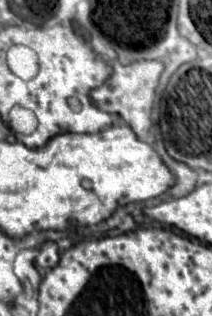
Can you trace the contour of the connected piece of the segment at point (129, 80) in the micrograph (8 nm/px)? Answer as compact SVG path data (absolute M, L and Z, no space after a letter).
M134 62L128 66L112 64L110 78L102 86L98 86L90 92L90 100L94 102L94 106L98 106L110 114L118 114L120 120L124 124L128 124L140 140L144 140L152 128L150 114L152 114L154 92L156 92L162 68L164 68L162 62Z

